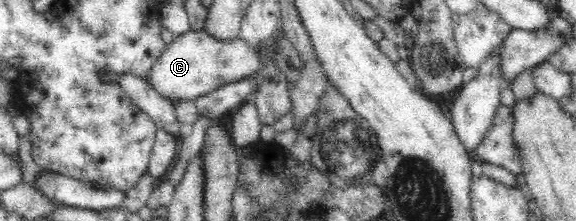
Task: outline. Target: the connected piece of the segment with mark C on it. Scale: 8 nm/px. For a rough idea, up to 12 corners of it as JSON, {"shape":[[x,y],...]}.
{"shape":[[189,29],[147,74],[169,100],[251,78],[265,58],[239,36]]}

